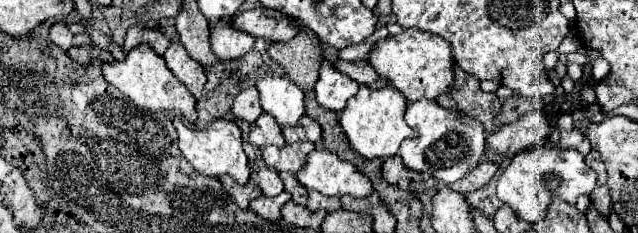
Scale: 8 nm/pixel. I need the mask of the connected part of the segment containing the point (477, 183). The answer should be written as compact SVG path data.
M486 162L486 164L478 164L468 176L460 178L458 182L450 184L452 190L460 192L460 194L468 194L472 190L478 190L482 186L486 186L490 182L490 178L494 176L494 172L498 170L498 166L494 162Z

